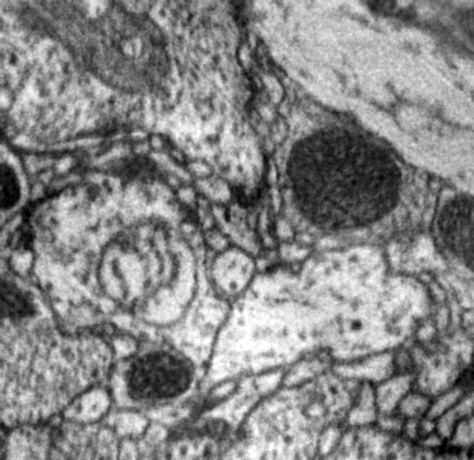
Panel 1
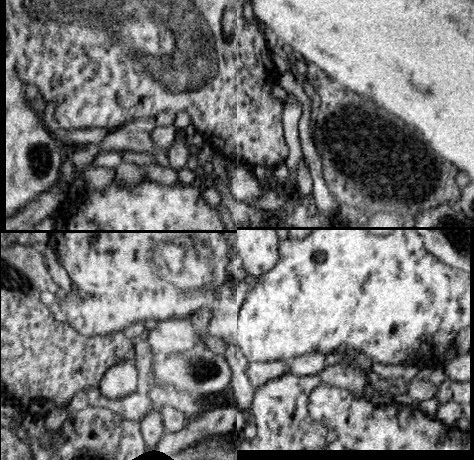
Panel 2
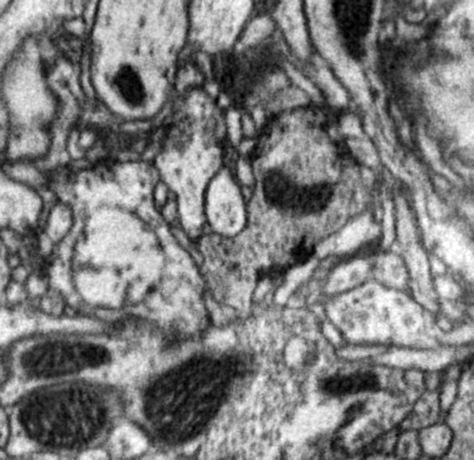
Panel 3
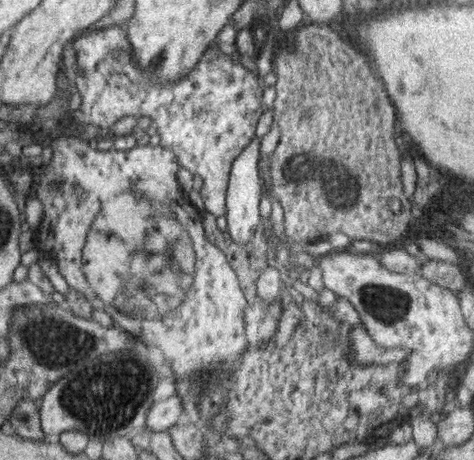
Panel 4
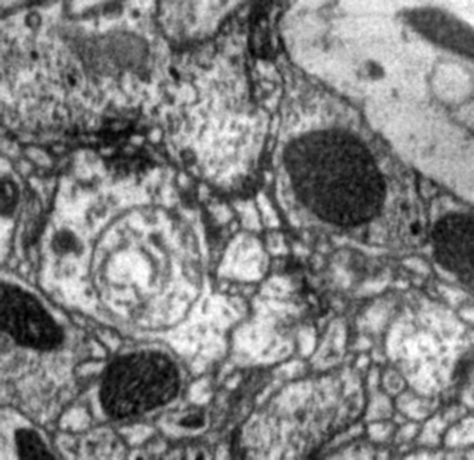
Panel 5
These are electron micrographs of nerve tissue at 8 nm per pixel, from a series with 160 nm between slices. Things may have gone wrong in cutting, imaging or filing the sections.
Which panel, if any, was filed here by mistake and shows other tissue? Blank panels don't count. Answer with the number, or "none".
none

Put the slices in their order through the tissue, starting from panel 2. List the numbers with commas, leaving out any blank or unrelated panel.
2, 1, 5, 4, 3

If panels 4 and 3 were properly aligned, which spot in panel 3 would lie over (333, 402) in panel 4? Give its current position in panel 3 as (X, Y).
(304, 418)

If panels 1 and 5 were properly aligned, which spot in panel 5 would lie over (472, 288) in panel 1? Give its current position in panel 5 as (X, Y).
(473, 298)

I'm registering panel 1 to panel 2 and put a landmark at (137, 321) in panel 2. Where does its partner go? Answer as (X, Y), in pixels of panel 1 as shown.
(112, 336)

